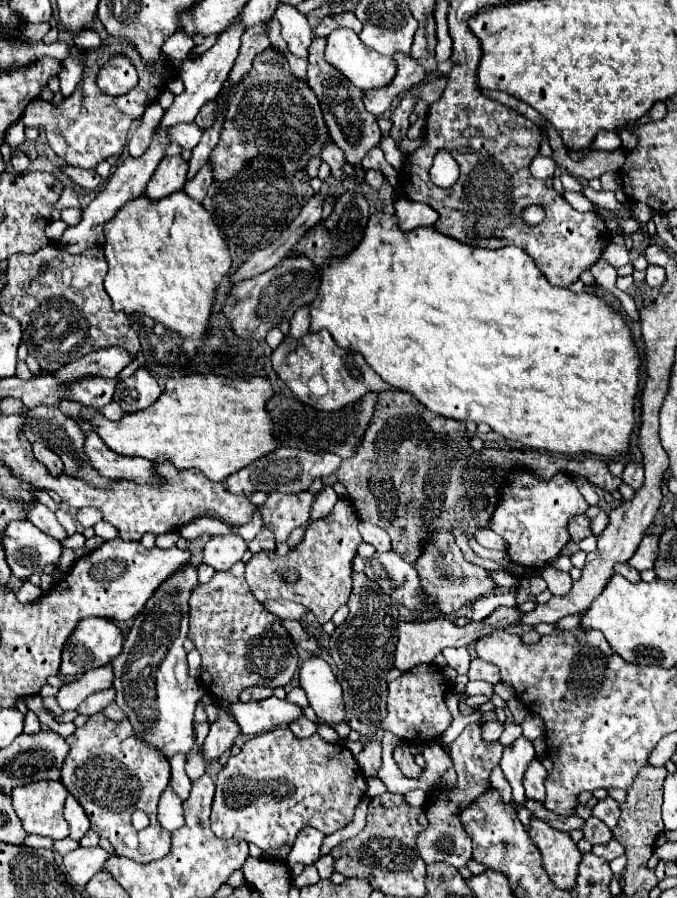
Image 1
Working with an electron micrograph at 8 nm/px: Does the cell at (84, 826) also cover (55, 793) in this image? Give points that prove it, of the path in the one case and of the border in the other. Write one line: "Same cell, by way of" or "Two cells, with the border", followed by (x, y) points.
Two cells, with the border (69, 793), (68, 799), (65, 801), (64, 806), (64, 818), (68, 821), (70, 827), (69, 837)

